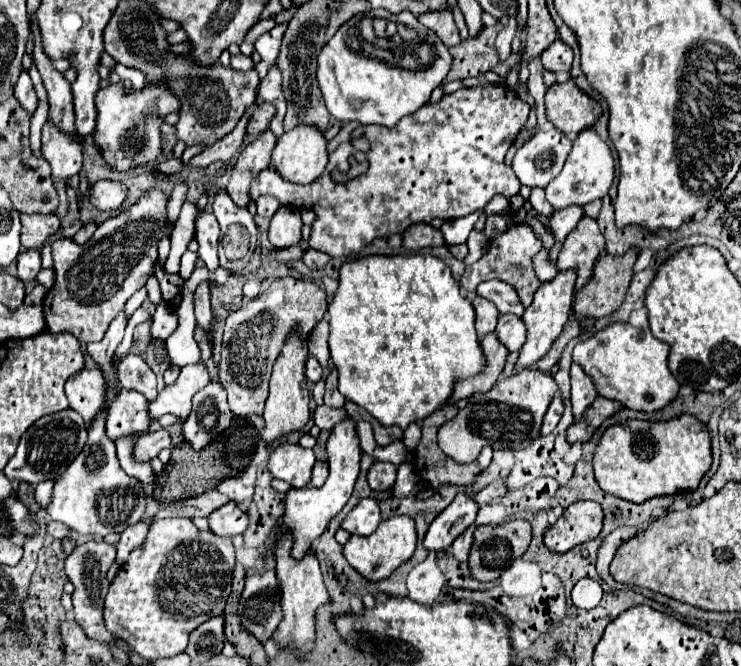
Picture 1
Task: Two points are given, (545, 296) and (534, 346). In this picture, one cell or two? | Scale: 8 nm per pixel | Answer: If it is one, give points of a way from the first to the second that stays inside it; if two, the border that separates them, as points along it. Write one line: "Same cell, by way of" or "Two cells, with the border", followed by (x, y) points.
Same cell, by way of (533, 345)

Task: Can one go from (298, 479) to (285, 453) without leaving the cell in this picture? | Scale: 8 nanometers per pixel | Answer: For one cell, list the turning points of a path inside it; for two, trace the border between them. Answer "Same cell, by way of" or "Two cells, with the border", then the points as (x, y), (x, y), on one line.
Same cell, by way of (300, 477)

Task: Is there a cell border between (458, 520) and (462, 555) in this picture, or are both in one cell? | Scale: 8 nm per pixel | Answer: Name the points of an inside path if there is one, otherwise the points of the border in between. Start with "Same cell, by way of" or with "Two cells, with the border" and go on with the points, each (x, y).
Two cells, with the border (449, 552), (450, 546), (452, 546), (454, 540), (460, 534), (462, 534), (464, 530), (467, 530), (473, 523), (475, 523)

